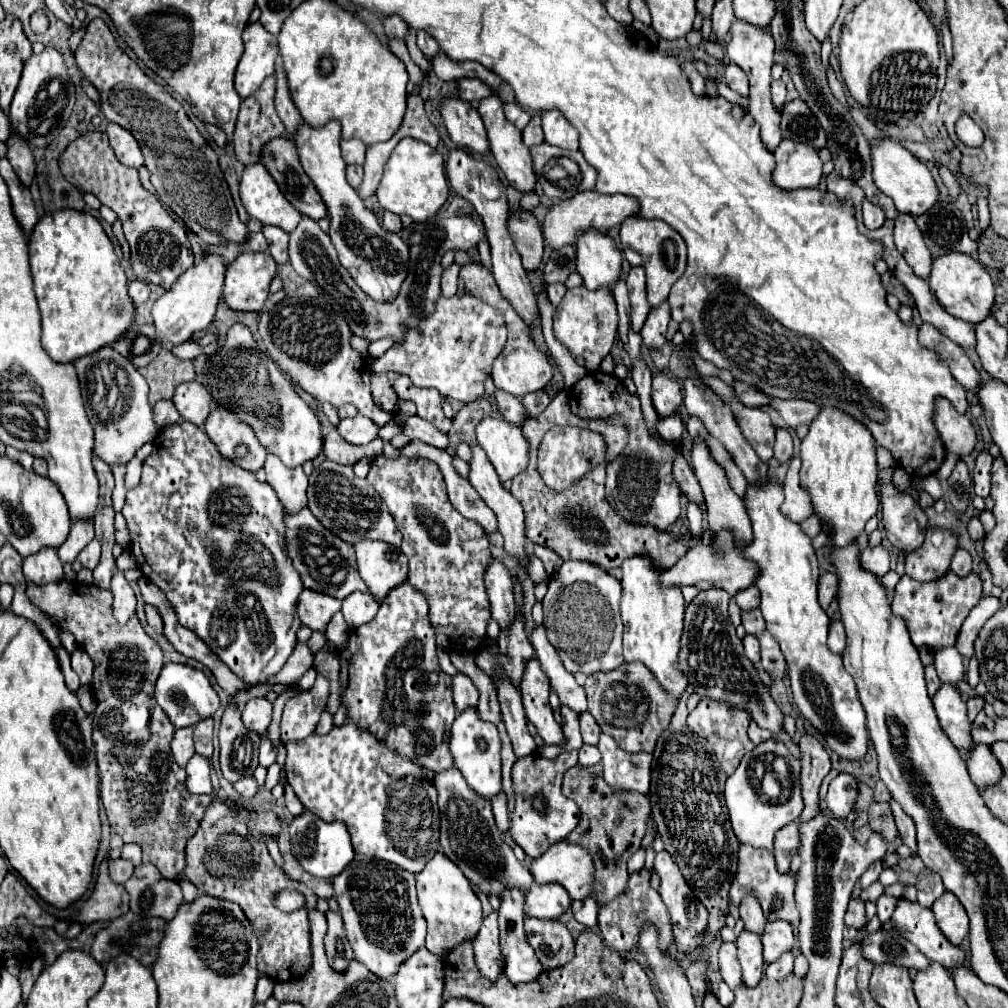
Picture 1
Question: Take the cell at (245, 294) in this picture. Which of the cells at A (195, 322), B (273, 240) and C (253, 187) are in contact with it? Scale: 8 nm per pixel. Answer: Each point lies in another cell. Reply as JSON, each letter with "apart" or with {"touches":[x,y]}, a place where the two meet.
{"A":{"touches":[223,282]},"B":{"touches":[272,258]},"C":"apart"}

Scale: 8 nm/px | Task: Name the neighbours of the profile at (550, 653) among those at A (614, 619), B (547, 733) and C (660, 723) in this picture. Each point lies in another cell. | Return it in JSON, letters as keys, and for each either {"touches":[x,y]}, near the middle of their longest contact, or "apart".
{"A":{"touches":[556,651]},"B":{"touches":[543,670]},"C":{"touches":[586,697]}}

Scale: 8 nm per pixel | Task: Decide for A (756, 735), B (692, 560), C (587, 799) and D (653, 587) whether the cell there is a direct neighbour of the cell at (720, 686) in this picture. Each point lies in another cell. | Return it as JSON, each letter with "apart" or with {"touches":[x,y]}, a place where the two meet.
{"A":{"touches":[762,727]},"B":{"touches":[727,605]},"C":"apart","D":{"touches":[680,647]}}

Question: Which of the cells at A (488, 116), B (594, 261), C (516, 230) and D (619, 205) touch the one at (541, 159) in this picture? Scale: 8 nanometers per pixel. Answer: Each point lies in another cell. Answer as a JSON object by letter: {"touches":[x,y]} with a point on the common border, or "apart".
{"A":{"touches":[533,169]},"B":"apart","C":"apart","D":{"touches":[576,194]}}

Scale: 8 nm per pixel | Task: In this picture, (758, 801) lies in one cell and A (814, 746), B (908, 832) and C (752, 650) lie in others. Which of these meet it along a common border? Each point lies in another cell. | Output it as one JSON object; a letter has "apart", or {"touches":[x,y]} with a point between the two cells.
{"A":{"touches":[801,790]},"B":"apart","C":"apart"}

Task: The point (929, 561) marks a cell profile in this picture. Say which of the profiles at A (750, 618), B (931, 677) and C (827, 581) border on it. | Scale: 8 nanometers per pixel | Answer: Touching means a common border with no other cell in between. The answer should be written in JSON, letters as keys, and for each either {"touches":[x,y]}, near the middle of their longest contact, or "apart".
{"A":"apart","B":"apart","C":"apart"}

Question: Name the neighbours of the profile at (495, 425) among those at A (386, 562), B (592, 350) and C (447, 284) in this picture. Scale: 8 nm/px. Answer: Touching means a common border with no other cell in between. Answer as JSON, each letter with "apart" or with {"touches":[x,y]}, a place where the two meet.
{"A":"apart","B":"apart","C":"apart"}

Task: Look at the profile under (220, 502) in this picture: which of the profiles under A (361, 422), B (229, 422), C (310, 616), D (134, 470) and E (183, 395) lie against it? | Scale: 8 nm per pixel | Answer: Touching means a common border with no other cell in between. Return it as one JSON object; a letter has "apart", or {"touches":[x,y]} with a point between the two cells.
{"A":"apart","B":{"touches":[224,454]},"C":{"touches":[297,609]},"D":{"touches":[136,485]},"E":{"touches":[192,423]}}

